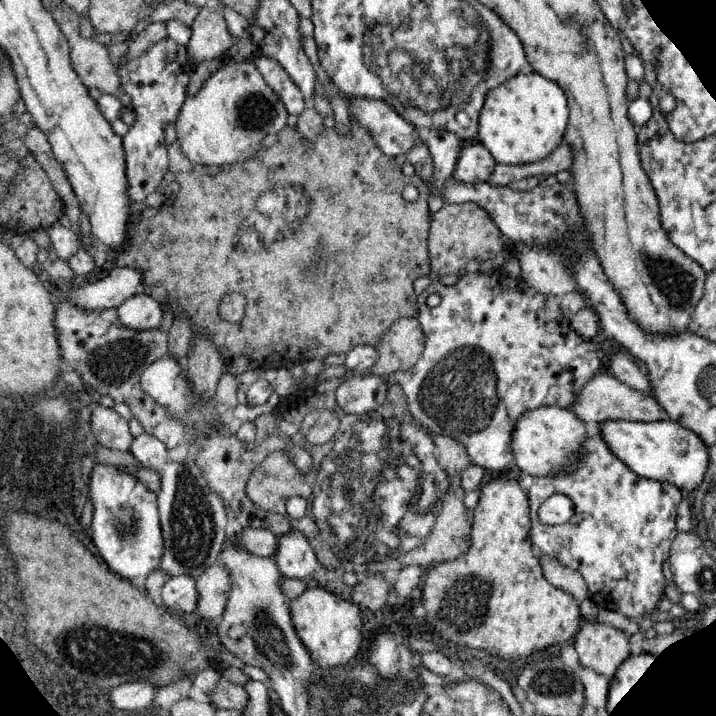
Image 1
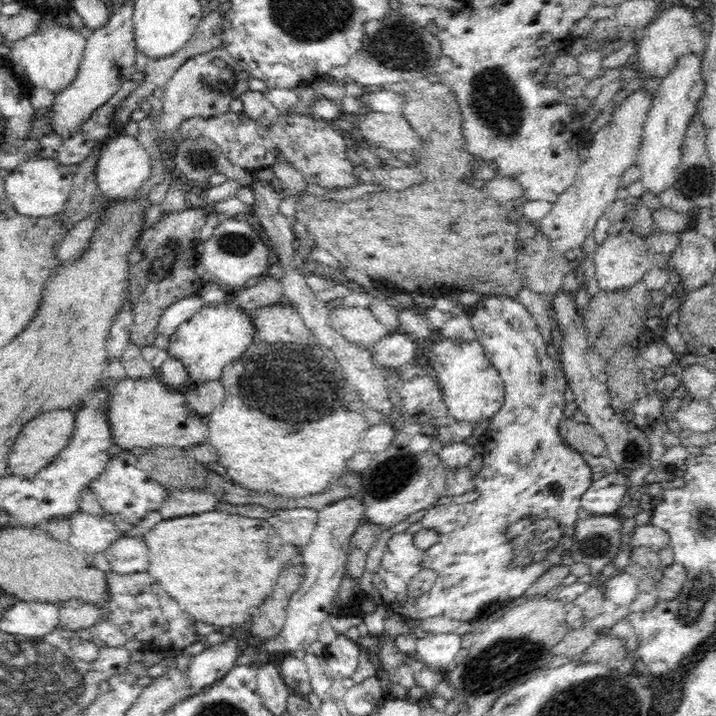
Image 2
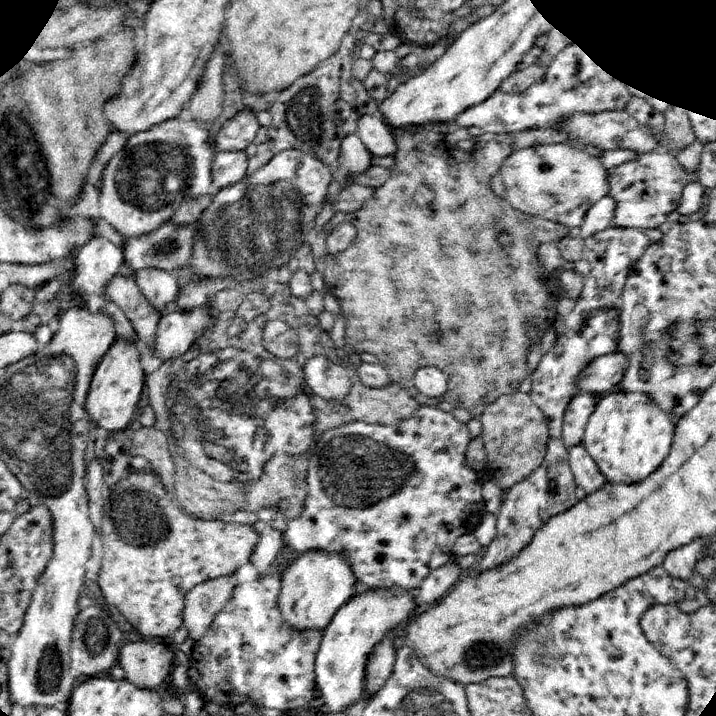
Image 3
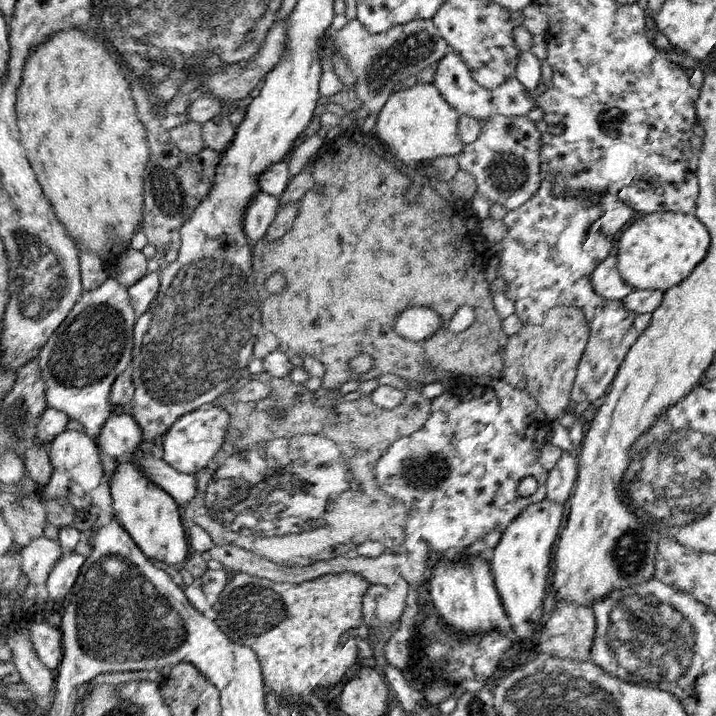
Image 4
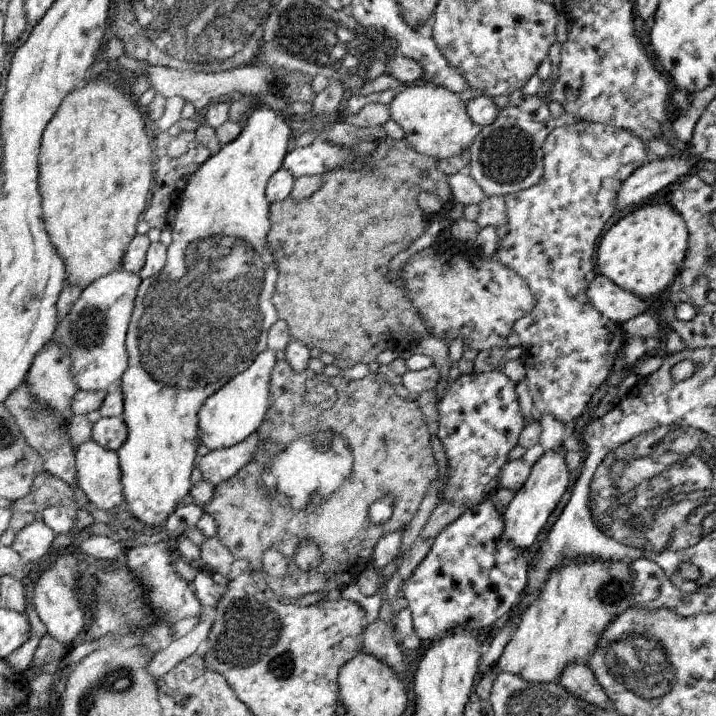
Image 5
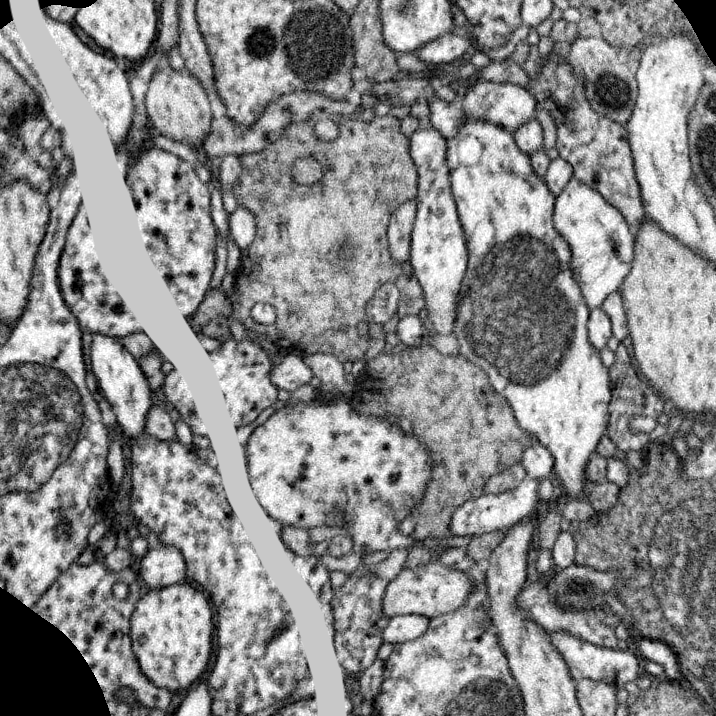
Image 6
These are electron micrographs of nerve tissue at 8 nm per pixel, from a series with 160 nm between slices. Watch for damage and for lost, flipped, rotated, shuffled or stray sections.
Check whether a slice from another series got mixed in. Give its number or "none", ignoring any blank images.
2

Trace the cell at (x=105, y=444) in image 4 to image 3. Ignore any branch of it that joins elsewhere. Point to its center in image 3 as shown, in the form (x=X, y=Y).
(x=160, y=288)

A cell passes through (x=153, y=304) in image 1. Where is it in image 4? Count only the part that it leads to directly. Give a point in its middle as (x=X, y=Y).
(x=260, y=216)

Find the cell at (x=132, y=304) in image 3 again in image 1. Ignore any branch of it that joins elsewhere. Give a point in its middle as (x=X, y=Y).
(x=214, y=586)

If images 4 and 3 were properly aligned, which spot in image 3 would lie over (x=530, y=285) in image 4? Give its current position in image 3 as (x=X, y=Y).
(x=548, y=372)

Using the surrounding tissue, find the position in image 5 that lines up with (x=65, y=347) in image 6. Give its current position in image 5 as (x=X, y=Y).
(x=567, y=528)

